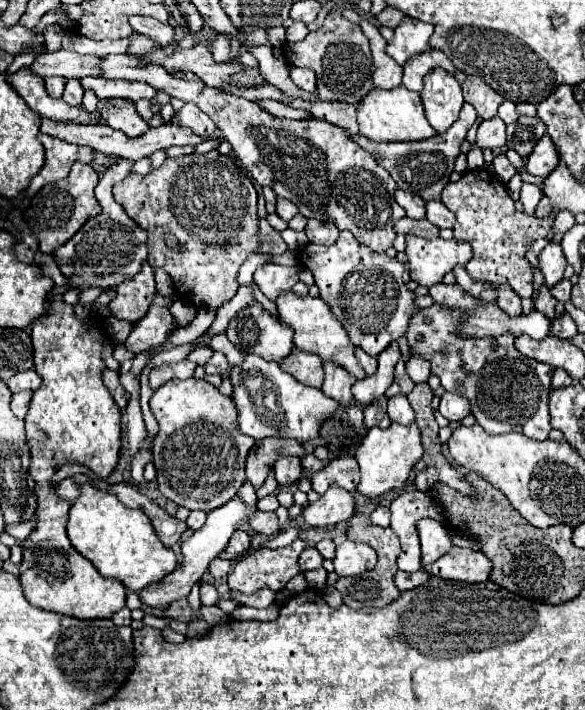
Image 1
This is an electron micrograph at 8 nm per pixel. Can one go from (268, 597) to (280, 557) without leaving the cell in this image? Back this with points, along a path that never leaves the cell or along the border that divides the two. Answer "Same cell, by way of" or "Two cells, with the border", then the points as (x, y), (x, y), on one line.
Two cells, with the border (231, 590), (241, 592), (242, 594), (253, 594), (258, 590), (267, 588), (269, 589), (269, 591), (274, 591), (275, 593), (277, 593)

